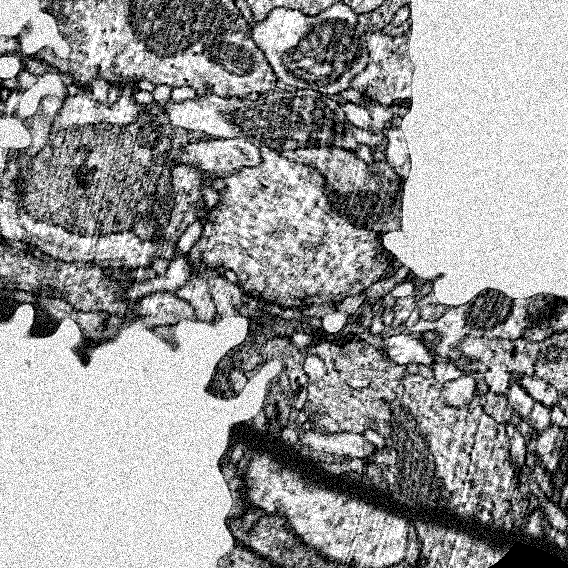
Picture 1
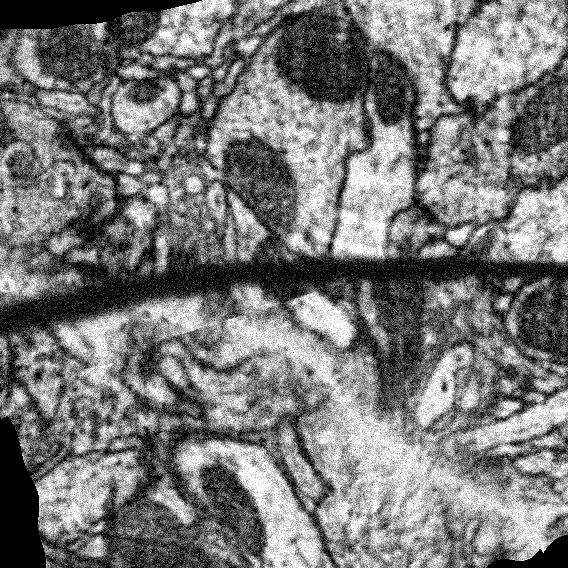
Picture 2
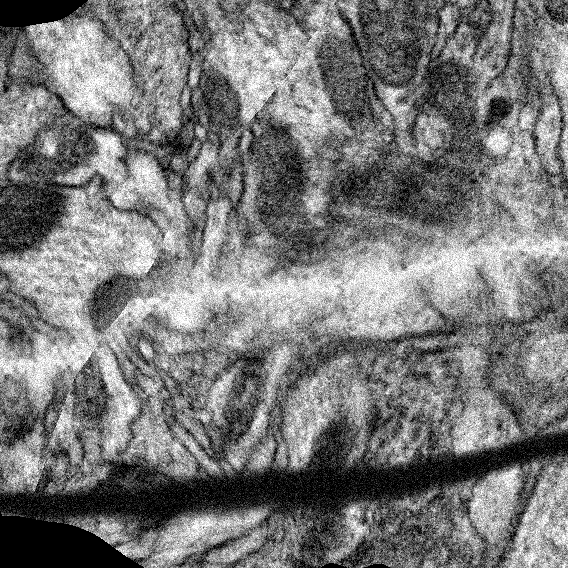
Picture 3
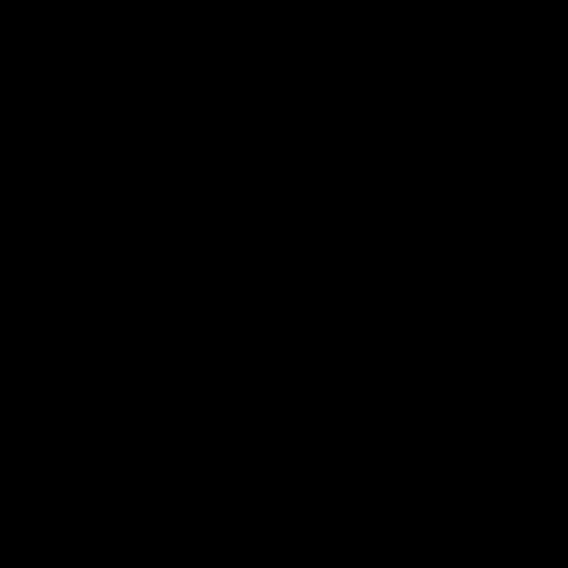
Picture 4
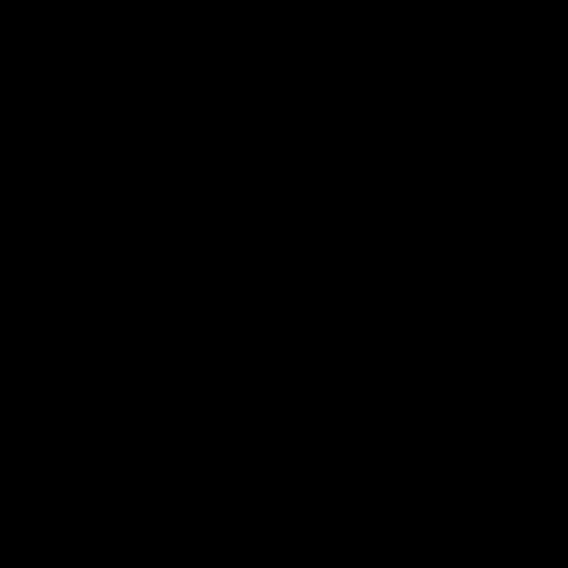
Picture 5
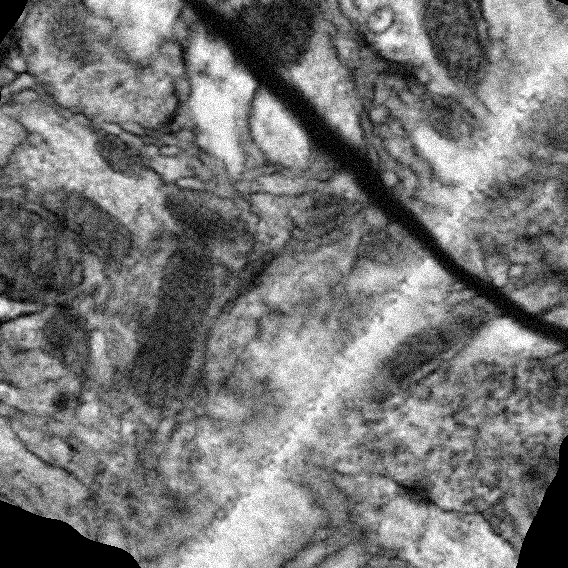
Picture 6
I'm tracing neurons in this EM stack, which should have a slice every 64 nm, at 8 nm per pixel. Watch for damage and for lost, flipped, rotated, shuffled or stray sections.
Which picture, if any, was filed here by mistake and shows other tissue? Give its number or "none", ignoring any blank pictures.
1

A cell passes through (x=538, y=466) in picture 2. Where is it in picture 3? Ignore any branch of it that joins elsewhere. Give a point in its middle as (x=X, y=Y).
(x=548, y=127)

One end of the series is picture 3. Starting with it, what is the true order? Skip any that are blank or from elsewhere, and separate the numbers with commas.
3, 6, 2

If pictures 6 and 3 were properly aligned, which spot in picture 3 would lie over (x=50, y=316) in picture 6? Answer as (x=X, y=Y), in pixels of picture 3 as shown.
(x=437, y=66)

